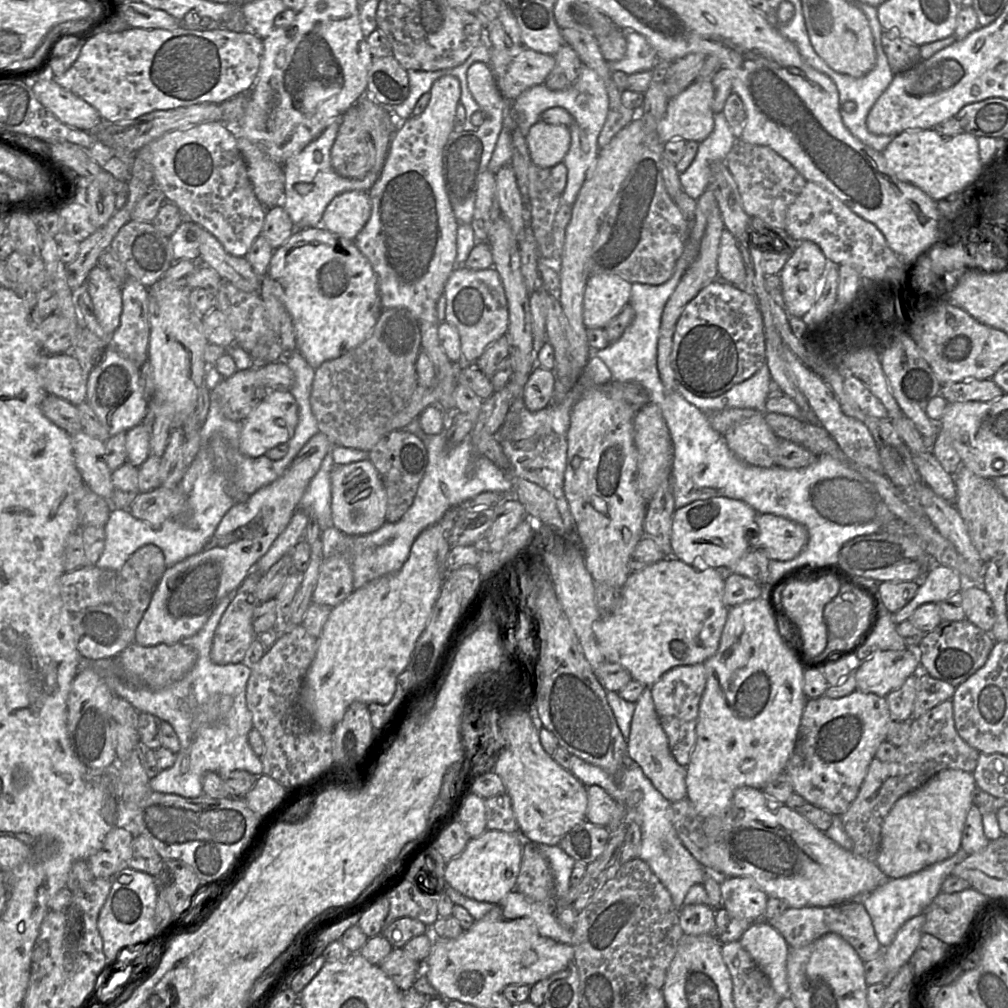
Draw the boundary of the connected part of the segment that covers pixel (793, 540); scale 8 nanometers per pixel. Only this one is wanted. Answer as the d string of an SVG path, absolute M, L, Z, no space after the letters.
M757 513L748 530L749 547L761 550L769 560L788 561L808 543L805 526L788 518Z

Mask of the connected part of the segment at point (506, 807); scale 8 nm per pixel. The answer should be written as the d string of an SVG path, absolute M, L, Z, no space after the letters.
M507 793L485 799L487 829L519 833L511 798Z

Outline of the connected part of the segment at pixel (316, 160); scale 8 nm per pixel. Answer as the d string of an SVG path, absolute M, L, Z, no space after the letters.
M332 122L317 138L282 165L285 176L282 206L295 229L321 226L323 213L334 197L347 191L368 192L379 177L381 170L370 170L361 178L344 178L335 172L331 164L331 148L338 128L339 122Z

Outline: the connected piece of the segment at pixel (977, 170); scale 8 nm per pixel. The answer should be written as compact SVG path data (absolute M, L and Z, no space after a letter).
M935 129L906 130L896 135L882 154L887 166L899 180L918 187L935 201L953 193L964 190L966 192L977 184L984 175L984 165L981 164L977 137L965 131L958 135L948 136L937 132Z

